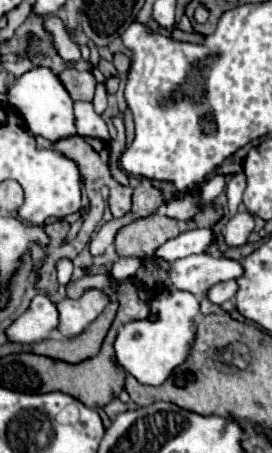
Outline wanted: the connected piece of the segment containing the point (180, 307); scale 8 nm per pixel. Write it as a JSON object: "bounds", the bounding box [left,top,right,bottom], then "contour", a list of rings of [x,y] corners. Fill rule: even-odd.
{"bounds":[115,288,199,386],"contour":[[[165,288],[155,300],[151,300],[151,312],[155,314],[155,320],[143,318],[143,320],[131,320],[123,324],[115,338],[115,356],[119,366],[133,378],[137,378],[141,384],[159,386],[165,382],[165,378],[177,368],[189,352],[189,340],[193,336],[191,332],[191,316],[199,312],[199,302],[191,292]]]}

